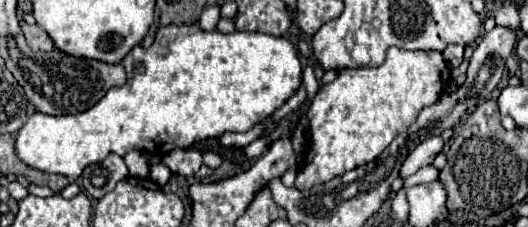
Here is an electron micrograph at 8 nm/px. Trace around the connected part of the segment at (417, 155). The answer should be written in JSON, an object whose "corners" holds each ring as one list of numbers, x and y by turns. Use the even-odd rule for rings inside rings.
{"corners":[[431,136,427,140,423,140,403,162,401,172,399,172,401,178,407,178,407,176,415,174,419,168,433,164,433,158,441,152,441,148,443,148,443,138,441,136]]}

